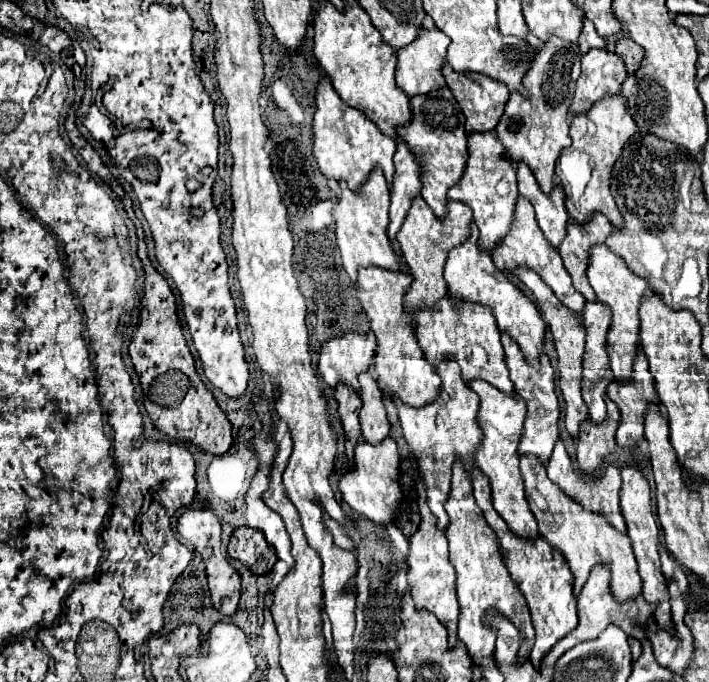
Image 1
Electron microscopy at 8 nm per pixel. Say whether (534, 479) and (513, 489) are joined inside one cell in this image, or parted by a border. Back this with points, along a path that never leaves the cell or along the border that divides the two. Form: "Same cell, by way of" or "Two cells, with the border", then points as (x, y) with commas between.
Two cells, with the border (519, 455), (520, 472), (524, 481), (525, 495), (529, 507), (531, 508), (531, 513), (533, 513), (535, 519), (537, 520), (540, 537)

